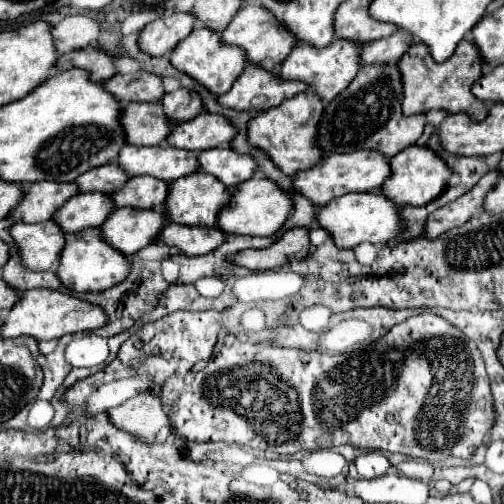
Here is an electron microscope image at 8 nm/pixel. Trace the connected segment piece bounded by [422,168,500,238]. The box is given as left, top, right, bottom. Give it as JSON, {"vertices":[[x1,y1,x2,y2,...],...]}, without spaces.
{"vertices":[[490,170,486,176,480,178,480,182,466,194,462,194,460,198,456,198,454,202,434,210,426,224,424,224,424,238,438,238,440,234,464,224,470,216,478,214,482,210,482,200,486,196,488,190,492,190,492,186,498,182,500,174,498,170]]}

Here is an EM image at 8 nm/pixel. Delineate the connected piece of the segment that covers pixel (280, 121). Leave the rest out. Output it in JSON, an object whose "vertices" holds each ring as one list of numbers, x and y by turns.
{"vertices":[[300,92,284,100,276,108,268,108,256,114,248,122,248,144,262,150,286,176,294,176,320,162,320,148,316,146,316,128,324,106,314,92]]}

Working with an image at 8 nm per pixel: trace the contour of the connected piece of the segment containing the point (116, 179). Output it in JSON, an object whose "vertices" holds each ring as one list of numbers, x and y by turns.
{"vertices":[[108,164,80,174,80,178,76,178,76,186,80,186,80,192,110,194,118,190,126,180,128,176,124,174,124,170,120,170,116,164]]}

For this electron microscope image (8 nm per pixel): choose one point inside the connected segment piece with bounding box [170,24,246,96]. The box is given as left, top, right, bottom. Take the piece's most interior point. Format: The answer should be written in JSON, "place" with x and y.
{"place":[202,56]}

